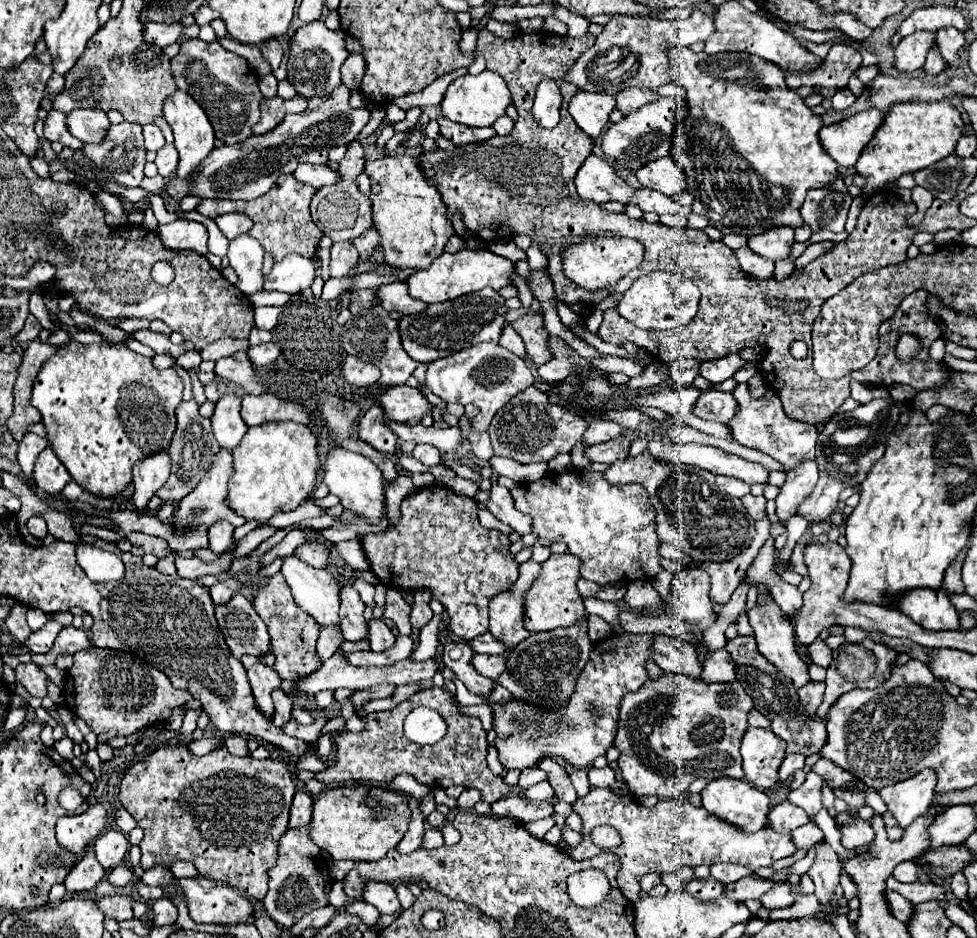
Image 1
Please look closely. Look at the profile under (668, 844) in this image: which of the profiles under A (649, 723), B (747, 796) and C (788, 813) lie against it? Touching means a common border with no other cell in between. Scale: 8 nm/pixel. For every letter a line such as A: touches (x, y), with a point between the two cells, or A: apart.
A: touches (672, 798)
B: touches (732, 822)
C: touches (779, 832)

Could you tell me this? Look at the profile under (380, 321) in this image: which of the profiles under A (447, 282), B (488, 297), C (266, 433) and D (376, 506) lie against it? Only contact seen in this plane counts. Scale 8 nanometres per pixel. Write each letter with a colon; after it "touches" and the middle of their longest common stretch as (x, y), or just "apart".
A: apart
B: touches (403, 345)
C: apart
D: apart

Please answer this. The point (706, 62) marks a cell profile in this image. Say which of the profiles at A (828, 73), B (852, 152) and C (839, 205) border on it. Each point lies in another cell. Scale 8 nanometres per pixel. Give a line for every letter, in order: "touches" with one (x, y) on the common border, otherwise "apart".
A: touches (791, 88)
B: touches (823, 149)
C: touches (809, 191)

